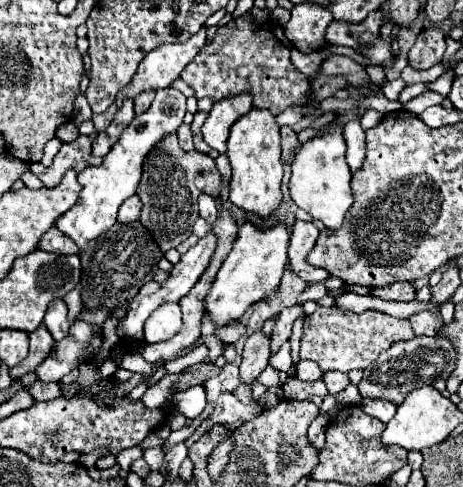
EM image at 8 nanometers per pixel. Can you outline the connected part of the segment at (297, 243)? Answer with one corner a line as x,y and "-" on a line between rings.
295,221
291,231
291,245
289,245
289,259
291,271
295,271
307,283
325,283
329,273
325,269
313,269
305,263
309,251
315,247
319,237
319,229
307,221

